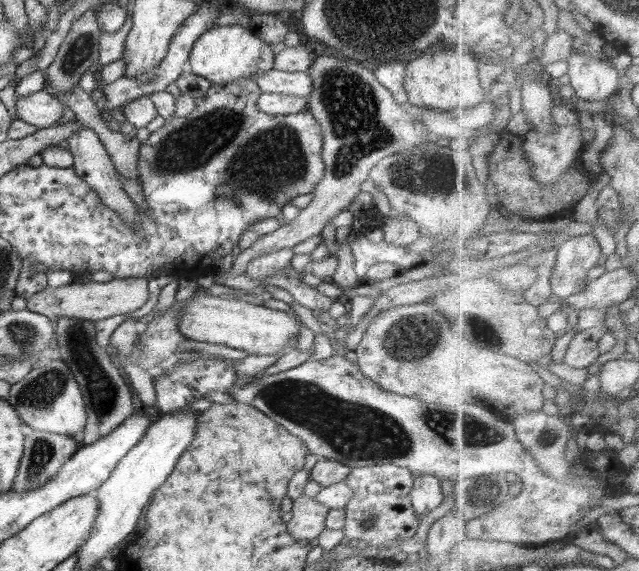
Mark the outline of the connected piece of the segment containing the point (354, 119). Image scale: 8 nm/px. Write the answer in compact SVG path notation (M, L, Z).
M332 52L326 54L316 54L313 62L308 67L307 73L312 78L312 92L308 95L307 110L310 111L316 122L322 128L322 140L324 142L322 149L322 160L325 164L325 173L323 179L314 187L312 192L312 201L308 207L300 209L300 213L286 225L282 225L277 230L262 235L251 247L242 250L234 258L232 268L225 272L234 276L243 274L247 270L248 263L252 257L262 253L276 251L282 248L293 248L300 242L321 234L324 226L330 223L340 212L346 209L355 209L357 207L356 197L361 192L360 184L368 180L370 170L377 162L388 155L396 152L412 149L422 146L424 141L434 139L422 126L416 118L412 118L401 104L396 102L393 94L375 77L372 69L356 60L349 60L342 56L334 55Z

